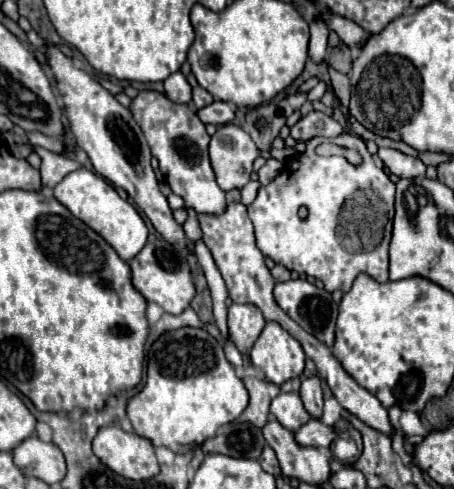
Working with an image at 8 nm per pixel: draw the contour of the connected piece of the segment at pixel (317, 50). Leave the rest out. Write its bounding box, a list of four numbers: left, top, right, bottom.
[310,18,328,62]

